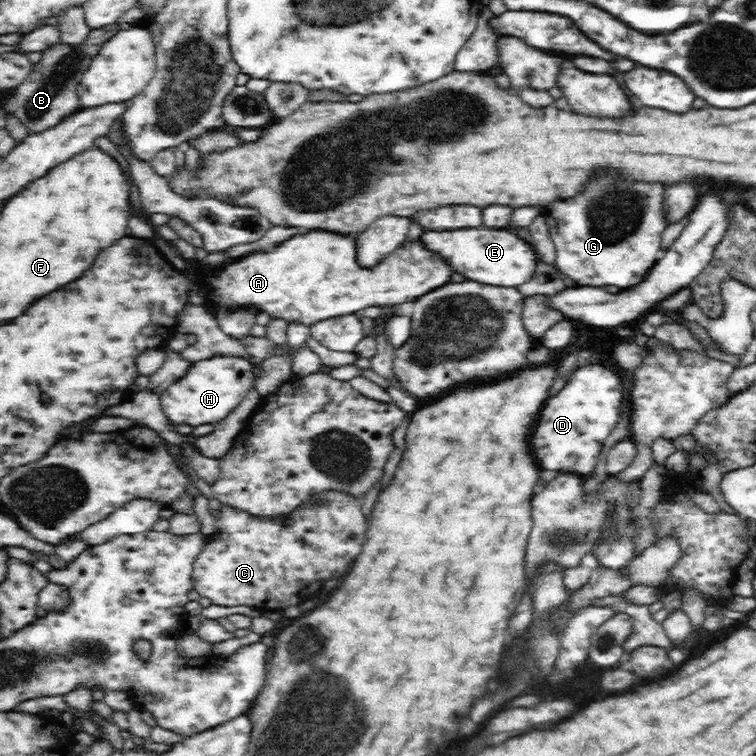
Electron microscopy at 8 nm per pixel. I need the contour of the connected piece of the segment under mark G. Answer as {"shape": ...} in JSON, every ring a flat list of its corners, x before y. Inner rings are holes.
{"shape":[[598,178,588,186,588,192,580,198,552,202,544,210,546,224,550,226,550,238,556,246,556,268,578,287,618,286,621,290,641,283,656,262,661,251,660,234,665,229,662,221,662,186,652,184,622,184,614,178]]}

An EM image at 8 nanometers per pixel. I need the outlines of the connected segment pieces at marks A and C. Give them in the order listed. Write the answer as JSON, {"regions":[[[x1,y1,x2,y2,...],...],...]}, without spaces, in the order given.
{"regions":[[[314,232,294,236,280,250,250,254,240,262,210,274,204,280,208,298,216,308,264,312,290,324,318,324,336,316,356,314,372,306,394,306,412,302,428,290,448,282,450,270,428,254,420,242,406,242,396,254,374,268,360,268,354,262,354,242,346,236]],[[324,493,322,500,322,506,296,510,278,521,252,518,223,506,220,517,216,519,215,532,206,536,207,545,194,563,196,592,210,598,218,606,248,605,262,611,282,611,288,606,300,605,310,596,316,596,316,590,323,586,324,576,330,576,332,572,344,574,348,570,346,566,360,554,364,546,364,534,368,528,361,505,350,497,340,493]]]}

